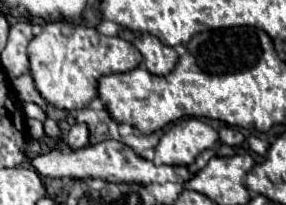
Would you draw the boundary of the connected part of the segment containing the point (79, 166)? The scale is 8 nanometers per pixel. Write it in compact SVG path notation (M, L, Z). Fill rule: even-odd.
M103 141L97 145L87 145L83 149L77 151L69 151L69 153L61 153L61 151L51 151L45 155L39 155L35 159L31 159L31 165L37 169L37 173L47 175L47 177L75 177L81 181L87 179L107 179L111 183L141 183L141 185L149 185L149 183L179 183L183 185L187 179L191 179L193 175L187 171L187 167L179 167L179 165L155 165L153 161L147 161L143 157L137 157L127 145L119 143L119 141Z

